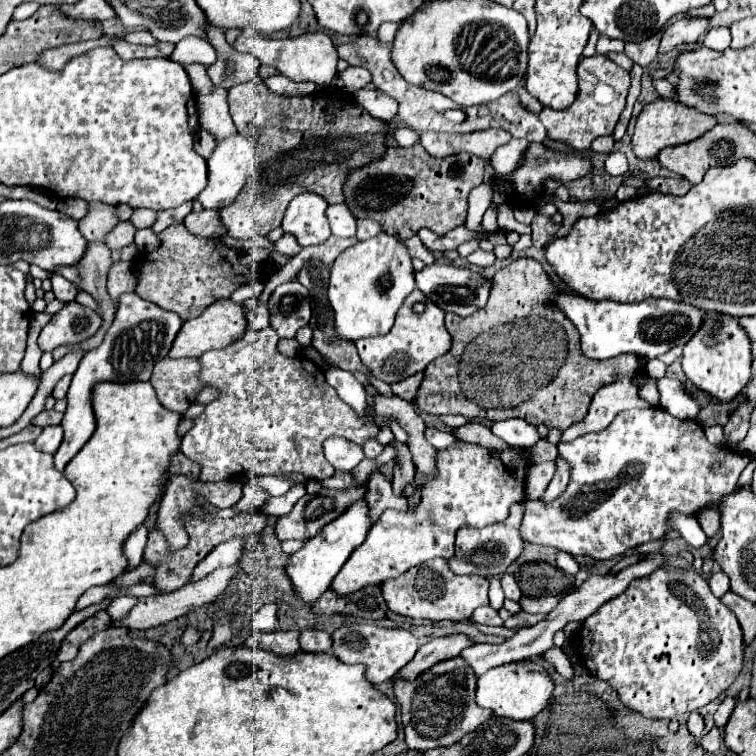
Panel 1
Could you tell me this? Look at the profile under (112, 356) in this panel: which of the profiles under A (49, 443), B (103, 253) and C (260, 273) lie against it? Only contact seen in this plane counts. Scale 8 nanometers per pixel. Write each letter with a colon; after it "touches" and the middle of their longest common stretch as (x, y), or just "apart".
A: touches (63, 438)
B: touches (105, 332)
C: touches (158, 305)

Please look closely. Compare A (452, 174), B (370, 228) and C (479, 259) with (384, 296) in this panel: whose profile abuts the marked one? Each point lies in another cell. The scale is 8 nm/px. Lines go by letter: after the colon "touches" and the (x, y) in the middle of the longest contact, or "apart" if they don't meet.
A: touches (394, 234)
B: touches (370, 237)
C: apart

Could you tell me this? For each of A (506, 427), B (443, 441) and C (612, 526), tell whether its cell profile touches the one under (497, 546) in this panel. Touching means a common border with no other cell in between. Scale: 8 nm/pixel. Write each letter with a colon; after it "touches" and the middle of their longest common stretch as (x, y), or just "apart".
A: apart
B: apart
C: touches (520, 523)

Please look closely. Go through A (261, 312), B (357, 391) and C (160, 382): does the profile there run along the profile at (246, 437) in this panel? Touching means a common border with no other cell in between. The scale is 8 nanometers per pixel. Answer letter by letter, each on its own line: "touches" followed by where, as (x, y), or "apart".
A: touches (259, 329)
B: touches (343, 399)
C: touches (197, 374)

